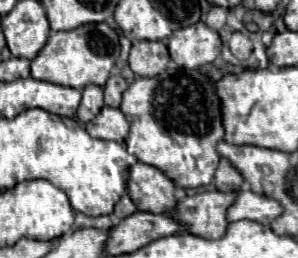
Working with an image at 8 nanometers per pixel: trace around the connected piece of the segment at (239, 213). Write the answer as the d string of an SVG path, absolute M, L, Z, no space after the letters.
M252 190L240 192L236 202L228 208L228 220L236 222L236 220L256 220L260 224L270 224L272 220L276 220L282 214L282 206L280 202L256 194Z

